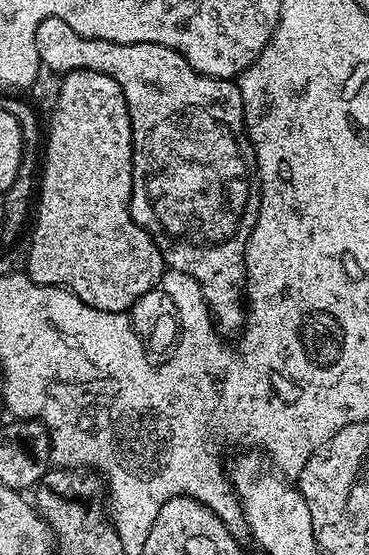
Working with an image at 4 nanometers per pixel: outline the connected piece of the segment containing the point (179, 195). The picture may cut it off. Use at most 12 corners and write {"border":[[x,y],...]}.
{"border":[[37,24],[59,76],[121,84],[133,136],[171,230],[241,214],[259,192],[243,101],[173,48]]}

